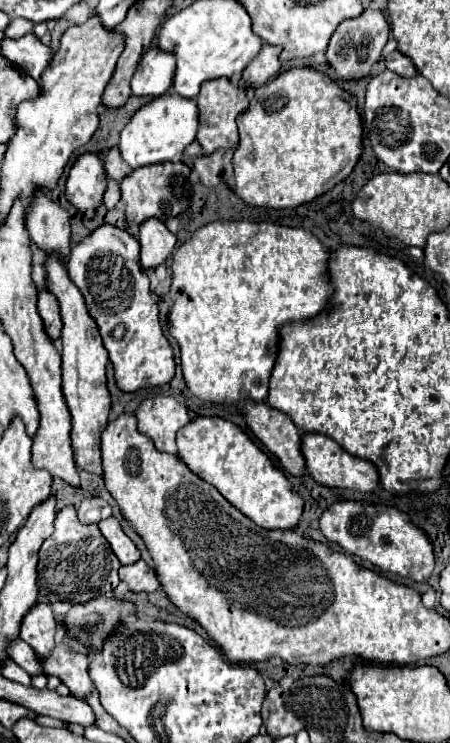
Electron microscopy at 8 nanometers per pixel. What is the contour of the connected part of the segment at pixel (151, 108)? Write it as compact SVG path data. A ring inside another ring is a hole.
M164 94L160 98L154 98L150 104L142 106L132 116L132 120L126 124L126 128L120 134L118 148L124 162L132 170L136 170L142 166L180 158L184 148L196 138L196 130L198 130L196 118L198 118L198 108L188 98L182 98L178 94Z

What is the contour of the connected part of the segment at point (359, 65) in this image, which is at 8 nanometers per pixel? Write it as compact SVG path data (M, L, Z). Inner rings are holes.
M366 8L358 18L342 22L338 30L334 32L334 38L330 38L330 44L326 48L326 60L330 68L336 72L342 80L358 80L370 74L372 66L378 64L382 48L390 36L390 26L382 12Z

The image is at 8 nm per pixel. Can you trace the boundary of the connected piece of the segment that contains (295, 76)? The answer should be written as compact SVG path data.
M290 68L256 90L250 106L236 118L240 140L234 150L234 190L250 206L296 208L312 202L350 176L362 154L362 124L356 98L312 68Z

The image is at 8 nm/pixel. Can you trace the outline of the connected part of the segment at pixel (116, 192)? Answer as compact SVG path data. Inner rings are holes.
M108 180L108 188L106 188L106 194L104 194L104 206L106 208L114 208L120 200L120 188L118 188L118 182L114 180Z

